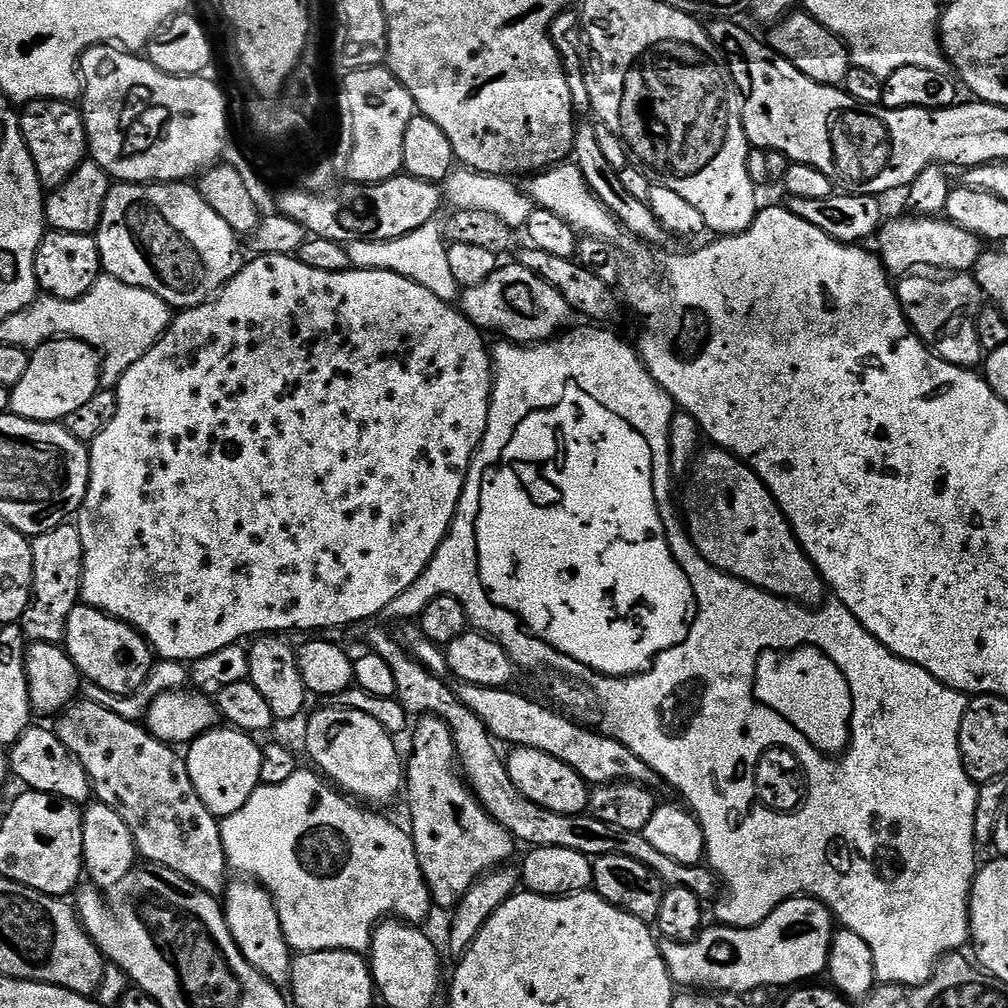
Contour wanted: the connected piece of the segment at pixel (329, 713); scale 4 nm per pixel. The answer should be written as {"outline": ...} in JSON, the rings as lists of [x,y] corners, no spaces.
{"outline":[[[356,706],[320,708],[309,718],[304,728],[304,744],[308,747],[309,758],[317,764],[315,767],[337,789],[369,805],[388,804],[399,792],[401,795],[405,787],[406,768],[402,763],[402,752],[400,756],[392,740],[395,739],[377,720]]]}

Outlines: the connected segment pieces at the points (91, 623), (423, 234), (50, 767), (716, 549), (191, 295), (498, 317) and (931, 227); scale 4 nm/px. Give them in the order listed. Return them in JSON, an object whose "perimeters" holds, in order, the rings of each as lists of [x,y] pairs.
{"perimeters":[[[[83,602],[70,610],[63,647],[84,680],[110,694],[133,695],[143,688],[152,673],[154,653],[144,635],[124,620],[108,616]]],[[[439,223],[427,224],[402,238],[393,240],[352,240],[346,249],[353,269],[386,270],[394,274],[402,274],[418,282],[418,286],[426,286],[426,290],[430,290],[430,294],[438,298],[449,302],[457,299],[458,285],[454,273],[450,270],[448,244]]],[[[33,726],[25,730],[22,738],[18,738],[18,742],[12,745],[7,758],[11,775],[17,776],[24,783],[25,789],[45,792],[81,806],[93,799],[92,783],[82,762],[78,762],[75,754],[57,738],[51,727]]],[[[715,446],[709,452],[701,451],[691,473],[693,484],[688,488],[688,504],[692,507],[692,517],[686,520],[686,531],[692,545],[700,551],[700,556],[710,562],[719,572],[745,580],[763,592],[773,592],[785,600],[795,600],[805,606],[819,606],[826,600],[826,585],[820,572],[813,566],[812,559],[792,532],[792,526],[784,517],[770,490],[756,477],[748,465],[743,464],[730,452]]],[[[116,182],[109,187],[108,197],[106,198],[106,206],[102,210],[102,218],[100,226],[94,233],[96,237],[96,245],[100,251],[100,267],[109,276],[113,276],[115,280],[126,282],[130,286],[138,286],[150,290],[154,294],[158,294],[158,298],[162,298],[168,307],[173,310],[183,310],[186,308],[197,308],[199,304],[206,304],[219,293],[220,289],[233,280],[244,267],[246,263],[246,255],[240,249],[238,234],[233,228],[227,224],[222,218],[218,218],[218,214],[214,214],[214,210],[202,198],[199,187],[193,186],[188,182],[173,182],[171,184],[130,184],[127,182]]],[[[512,262],[505,268],[504,265],[497,267],[496,272],[486,278],[486,282],[464,288],[458,308],[477,328],[485,333],[497,332],[508,339],[505,341],[516,346],[535,346],[553,339],[570,317],[566,298],[562,298],[562,294],[541,276],[526,270],[518,262]]],[[[908,218],[892,220],[883,225],[878,233],[880,249],[878,255],[887,271],[904,272],[925,264],[928,268],[941,268],[944,272],[968,272],[975,269],[982,254],[981,237],[962,230],[947,218]]]]}

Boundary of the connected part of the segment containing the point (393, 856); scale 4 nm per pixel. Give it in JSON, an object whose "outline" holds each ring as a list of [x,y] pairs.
{"outline":[[[297,770],[293,776],[286,778],[286,782],[266,784],[256,788],[254,794],[250,794],[246,806],[242,806],[242,810],[238,810],[220,820],[222,846],[229,861],[234,862],[235,871],[236,868],[240,871],[237,873],[263,884],[265,890],[272,895],[272,900],[276,903],[276,909],[278,910],[278,918],[282,922],[284,937],[293,953],[317,952],[318,950],[350,950],[351,952],[364,954],[369,951],[371,946],[372,933],[385,918],[393,916],[403,918],[409,924],[423,925],[425,923],[423,920],[427,918],[428,911],[433,911],[434,908],[432,895],[428,893],[424,875],[418,866],[418,854],[414,850],[411,835],[405,829],[403,832],[394,821],[387,820],[384,816],[375,816],[374,813],[367,812],[367,810],[372,810],[353,802],[347,795],[337,791],[331,783],[321,779],[315,771],[312,772]]]}

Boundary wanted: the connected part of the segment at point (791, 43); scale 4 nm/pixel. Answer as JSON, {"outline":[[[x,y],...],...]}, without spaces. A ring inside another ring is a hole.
{"outline":[[[793,10],[783,20],[773,23],[766,35],[766,43],[773,48],[794,70],[806,74],[819,84],[833,86],[843,85],[848,69],[853,67],[852,58],[848,55],[848,47],[842,43],[826,26],[822,26],[810,13]]]}

